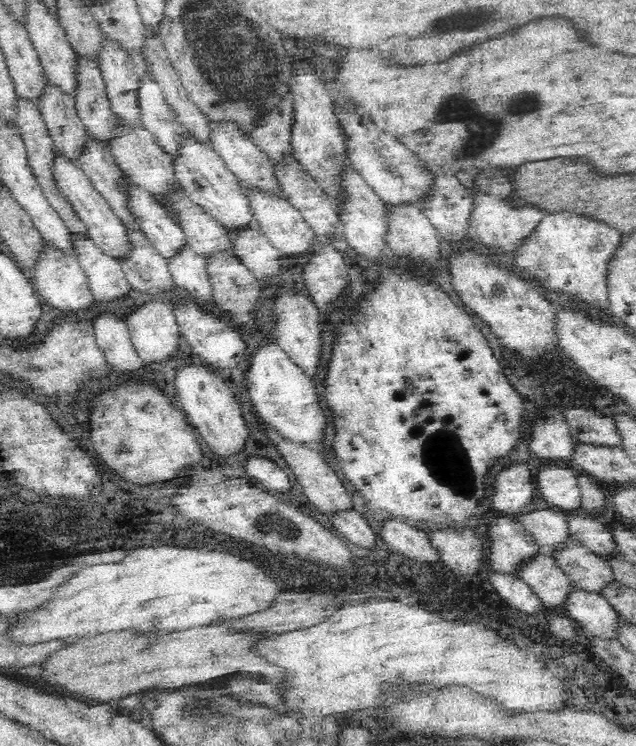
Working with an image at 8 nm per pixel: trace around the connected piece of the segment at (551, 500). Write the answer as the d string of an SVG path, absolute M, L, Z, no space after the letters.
M566 466L539 468L537 485L553 511L583 516L578 473Z

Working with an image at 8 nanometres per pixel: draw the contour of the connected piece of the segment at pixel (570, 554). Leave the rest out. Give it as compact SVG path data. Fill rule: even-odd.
M572 539L569 547L557 556L558 566L573 580L576 588L605 598L605 588L616 583L610 564L592 555Z

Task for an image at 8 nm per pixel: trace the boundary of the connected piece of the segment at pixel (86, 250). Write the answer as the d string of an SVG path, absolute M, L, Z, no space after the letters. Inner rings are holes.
M76 238L79 264L90 281L92 295L98 304L112 304L135 292L126 278L125 270L108 256L91 240Z

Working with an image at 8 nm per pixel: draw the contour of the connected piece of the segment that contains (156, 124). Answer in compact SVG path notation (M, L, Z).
M156 81L142 83L139 86L138 98L143 126L154 135L156 144L175 164L181 157L187 137L185 128L176 120L170 105L164 101L164 93Z

